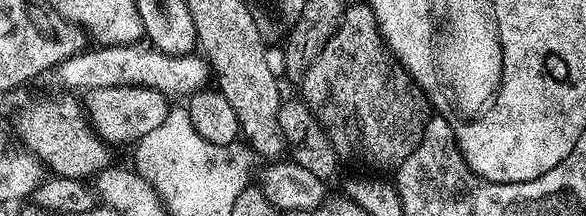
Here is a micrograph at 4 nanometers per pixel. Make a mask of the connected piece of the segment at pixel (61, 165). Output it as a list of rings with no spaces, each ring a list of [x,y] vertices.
[[[66,92],[57,102],[36,102],[25,112],[20,118],[20,138],[53,175],[63,178],[91,179],[114,160],[111,145],[97,136],[79,99]]]

